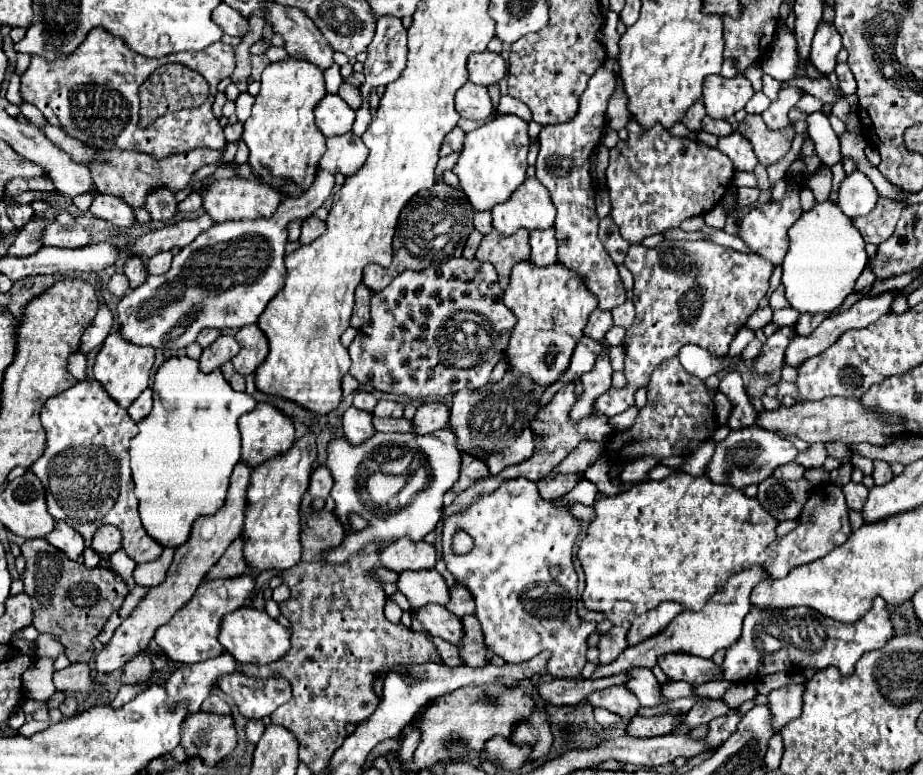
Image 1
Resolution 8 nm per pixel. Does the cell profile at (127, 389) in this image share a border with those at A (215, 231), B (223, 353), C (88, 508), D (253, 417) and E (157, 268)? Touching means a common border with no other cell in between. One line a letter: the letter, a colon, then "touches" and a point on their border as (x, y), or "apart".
A: touches (133, 343)
B: apart
C: touches (110, 395)
D: apart
E: apart

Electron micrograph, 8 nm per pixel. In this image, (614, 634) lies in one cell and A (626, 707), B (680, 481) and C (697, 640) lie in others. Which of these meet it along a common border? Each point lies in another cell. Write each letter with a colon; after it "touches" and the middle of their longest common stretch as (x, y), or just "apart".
A: apart
B: touches (622, 622)
C: touches (615, 659)

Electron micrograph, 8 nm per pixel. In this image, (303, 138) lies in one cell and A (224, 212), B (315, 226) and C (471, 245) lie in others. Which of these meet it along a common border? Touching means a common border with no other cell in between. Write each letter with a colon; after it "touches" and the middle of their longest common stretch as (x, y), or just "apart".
A: touches (272, 187)
B: apart
C: apart

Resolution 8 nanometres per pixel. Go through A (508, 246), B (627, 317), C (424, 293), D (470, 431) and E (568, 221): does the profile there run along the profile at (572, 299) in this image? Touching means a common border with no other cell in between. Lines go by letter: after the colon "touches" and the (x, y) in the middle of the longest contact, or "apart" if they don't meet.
A: touches (511, 271)
B: apart
C: touches (513, 325)
D: touches (532, 382)
E: touches (581, 280)

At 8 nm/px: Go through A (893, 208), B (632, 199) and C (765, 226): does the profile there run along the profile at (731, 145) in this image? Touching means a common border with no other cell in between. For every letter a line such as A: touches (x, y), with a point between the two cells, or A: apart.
A: apart
B: touches (727, 158)
C: apart

